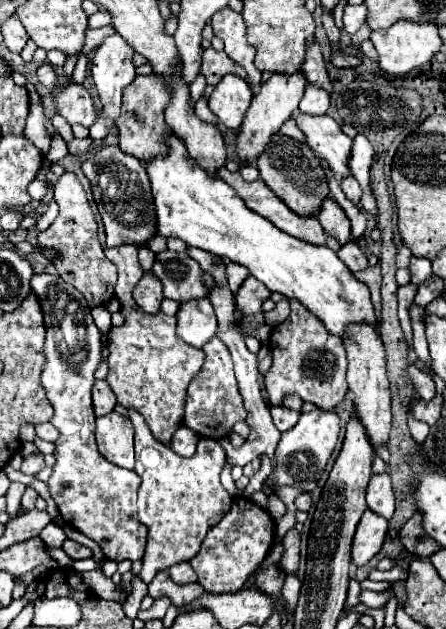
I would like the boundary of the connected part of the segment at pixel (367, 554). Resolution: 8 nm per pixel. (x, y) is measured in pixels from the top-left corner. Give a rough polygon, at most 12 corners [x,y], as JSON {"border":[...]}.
{"border":[[367,509],[357,525],[353,563],[365,565],[385,541],[387,519]]}

